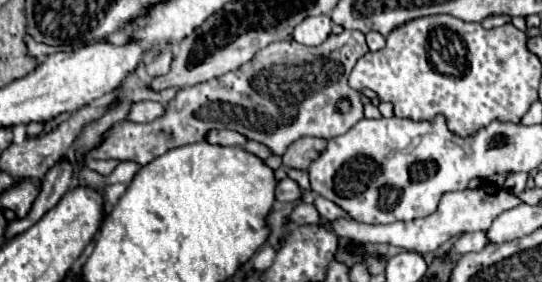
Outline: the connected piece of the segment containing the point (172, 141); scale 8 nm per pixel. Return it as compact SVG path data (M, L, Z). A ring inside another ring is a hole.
M361 31L329 35L325 43L315 47L307 47L297 41L271 43L237 71L181 89L175 99L169 101L165 115L159 119L143 125L123 121L111 127L105 135L105 143L91 151L89 157L147 165L173 147L189 145L201 139L205 141L205 135L213 129L239 131L247 139L265 143L275 155L283 155L293 141L305 135L325 139L339 137L363 119L363 105L359 99L353 99L353 89L347 79L355 63L367 51L369 47ZM341 99L347 99L351 105L345 113L339 111ZM271 105L279 111L271 111L275 109Z

